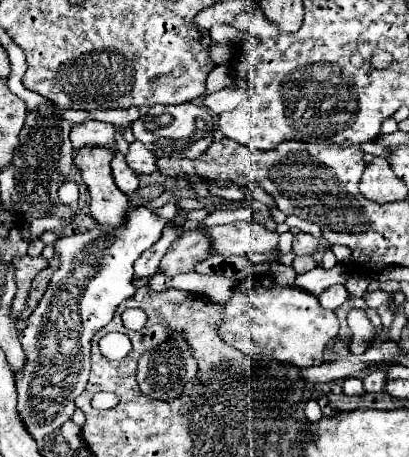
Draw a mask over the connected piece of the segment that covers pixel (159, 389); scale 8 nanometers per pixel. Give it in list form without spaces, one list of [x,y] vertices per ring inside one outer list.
[[[171,333],[167,341],[159,349],[153,349],[151,353],[143,353],[143,357],[137,361],[137,383],[143,395],[157,399],[157,401],[171,401],[175,397],[181,397],[183,387],[187,381],[193,381],[197,375],[197,361],[191,353],[191,347],[187,345],[187,339],[183,333]]]

